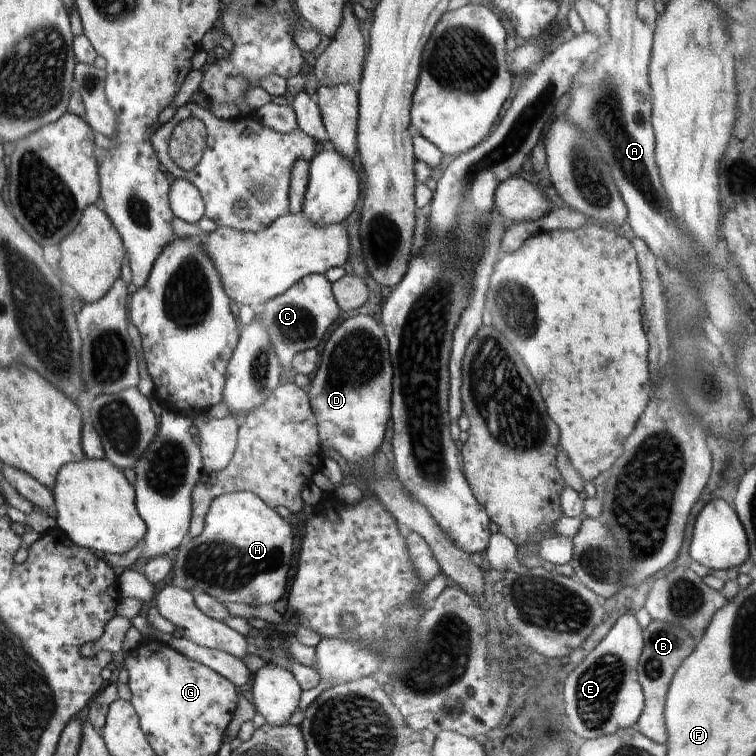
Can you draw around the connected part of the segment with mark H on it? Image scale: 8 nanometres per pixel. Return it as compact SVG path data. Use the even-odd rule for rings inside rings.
M252 492L220 494L206 512L202 534L190 542L183 541L174 551L169 581L193 594L209 594L222 603L271 605L286 594L292 556L294 534L278 512Z

